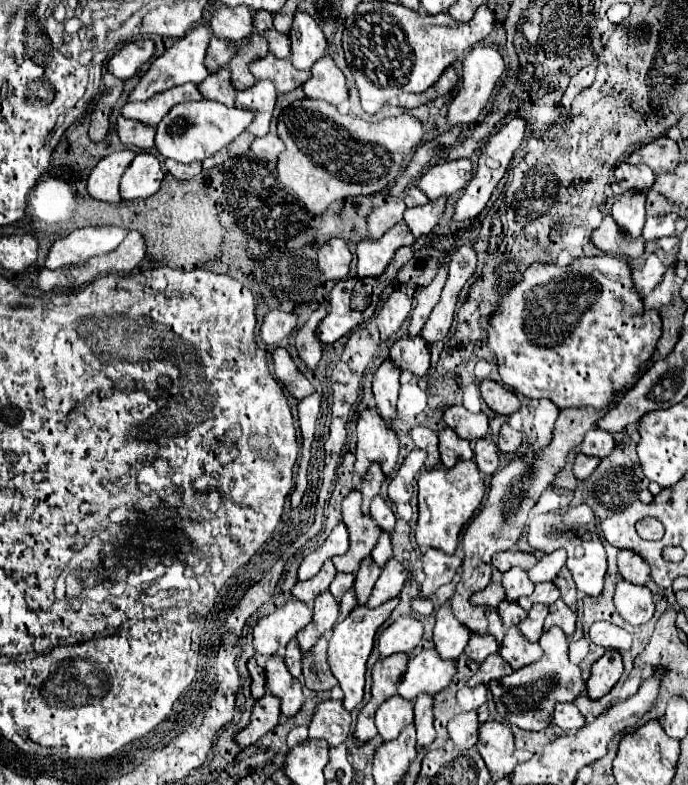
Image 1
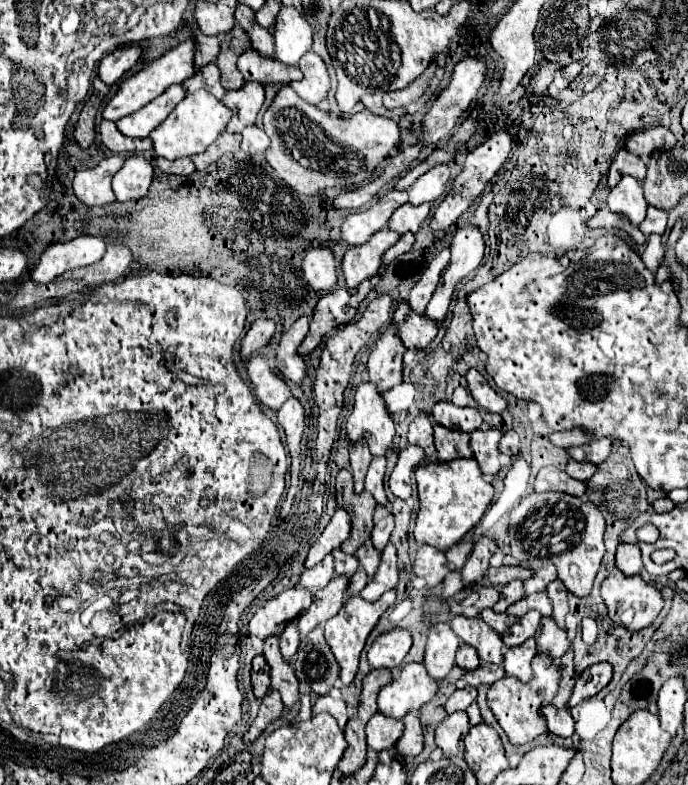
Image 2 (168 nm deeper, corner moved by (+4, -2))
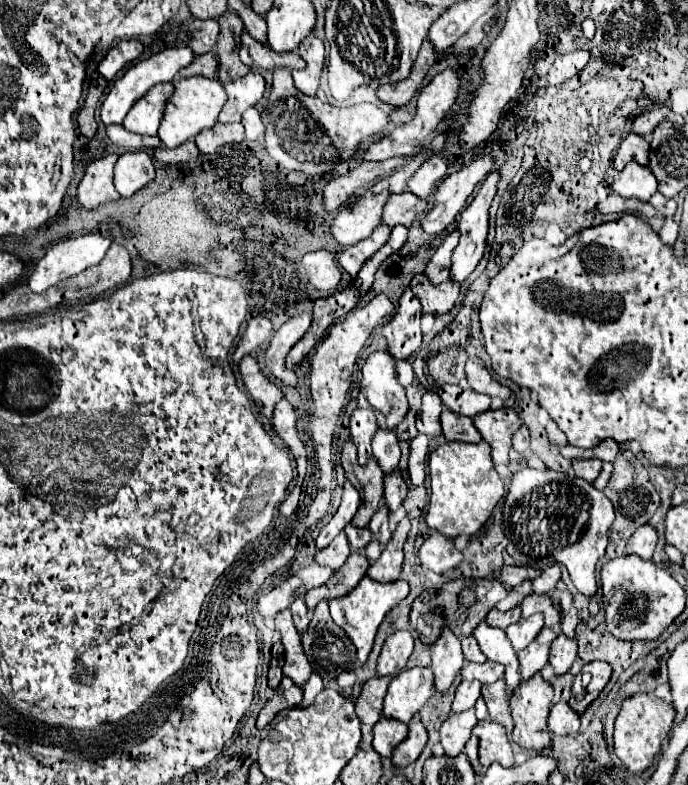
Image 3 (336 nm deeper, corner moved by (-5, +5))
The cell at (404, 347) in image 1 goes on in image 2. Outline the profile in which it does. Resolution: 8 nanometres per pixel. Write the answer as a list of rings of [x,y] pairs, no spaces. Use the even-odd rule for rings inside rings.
[[[400,301],[392,315],[398,335],[406,347],[426,347],[438,333],[438,323],[430,323],[426,315],[418,315],[410,309],[406,301]]]

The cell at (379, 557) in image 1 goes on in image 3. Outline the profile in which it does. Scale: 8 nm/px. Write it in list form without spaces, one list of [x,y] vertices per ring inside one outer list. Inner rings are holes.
[[[397,472],[395,476],[385,476],[385,506],[393,514],[405,500],[407,496],[407,484],[403,482],[401,474]]]

